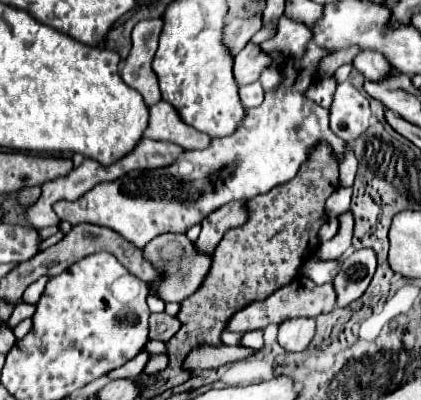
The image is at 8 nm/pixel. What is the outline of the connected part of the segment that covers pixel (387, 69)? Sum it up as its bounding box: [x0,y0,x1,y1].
[353,52,391,82]

